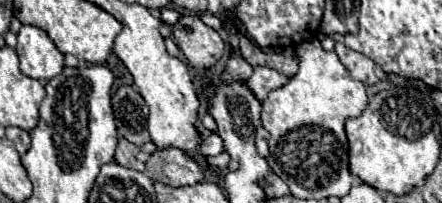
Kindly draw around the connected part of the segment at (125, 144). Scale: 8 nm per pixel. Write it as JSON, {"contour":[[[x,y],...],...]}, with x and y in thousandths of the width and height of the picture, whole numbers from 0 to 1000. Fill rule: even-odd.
{"contour":[[[267,685],[267,734],[262,734],[262,803],[276,813],[276,823],[294,823],[294,833],[308,833],[308,842],[326,842],[326,803],[308,793],[308,754],[317,744],[317,724],[299,714],[294,695],[285,685]]]}

